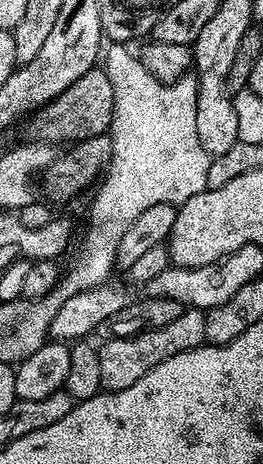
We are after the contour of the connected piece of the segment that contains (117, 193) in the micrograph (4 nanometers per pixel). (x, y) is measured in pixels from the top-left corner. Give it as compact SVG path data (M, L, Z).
M112 42L102 56L102 67L114 86L115 96L110 129L110 170L90 201L92 225L88 228L84 253L48 297L58 304L58 310L62 310L62 306L66 306L66 302L76 294L96 288L92 268L116 268L118 242L122 242L122 234L130 230L134 218L138 218L142 210L150 210L150 206L159 204L185 204L194 198L194 194L202 194L209 187L206 174L210 174L212 157L202 150L202 141L198 139L197 77L185 74L170 84L164 84L150 74L150 70L142 66L139 55L128 48L131 47Z

